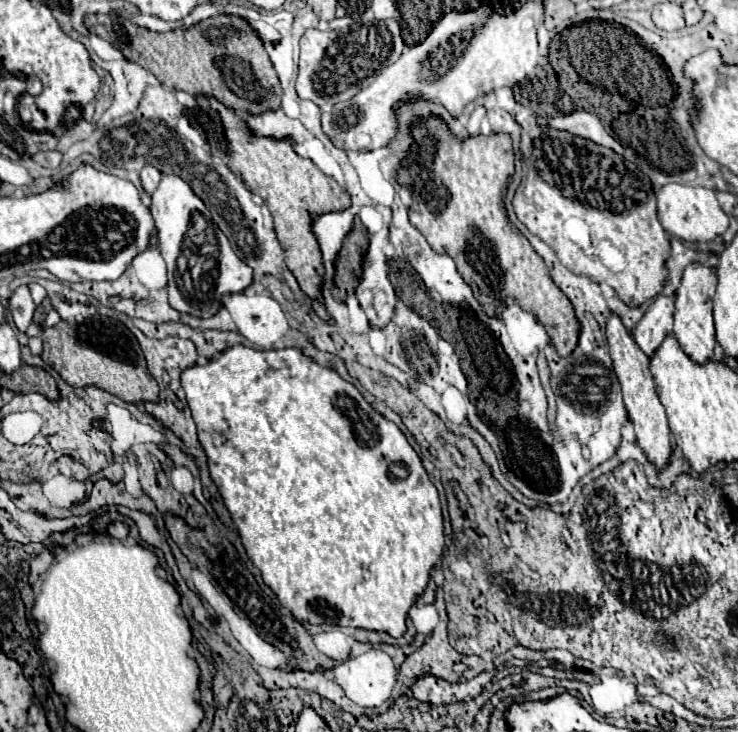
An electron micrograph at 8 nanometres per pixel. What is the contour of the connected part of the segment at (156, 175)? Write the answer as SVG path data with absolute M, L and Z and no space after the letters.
M143 166L141 170L141 182L147 192L153 192L161 180L161 172L155 166Z

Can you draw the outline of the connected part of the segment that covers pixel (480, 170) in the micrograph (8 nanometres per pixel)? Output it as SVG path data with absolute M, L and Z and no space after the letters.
M421 116L411 126L413 144L397 170L397 182L413 192L409 220L423 232L435 252L449 254L463 280L473 288L473 294L485 306L487 314L497 314L505 298L513 298L525 310L537 314L539 322L547 328L553 346L561 356L573 352L579 334L579 322L573 314L569 298L553 282L543 258L533 250L529 240L509 222L503 204L503 188L515 172L515 156L511 136L497 132L491 136L465 136L457 138L441 116Z

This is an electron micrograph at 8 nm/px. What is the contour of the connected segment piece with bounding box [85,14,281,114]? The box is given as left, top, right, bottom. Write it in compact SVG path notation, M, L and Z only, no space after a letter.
M87 14L85 22L91 34L111 40L127 60L151 70L165 86L189 94L215 96L225 106L249 114L277 110L281 104L281 84L277 72L273 70L263 42L243 18L219 14L201 20L187 30L171 32L149 32L147 28L135 26L131 20L117 18L115 14Z

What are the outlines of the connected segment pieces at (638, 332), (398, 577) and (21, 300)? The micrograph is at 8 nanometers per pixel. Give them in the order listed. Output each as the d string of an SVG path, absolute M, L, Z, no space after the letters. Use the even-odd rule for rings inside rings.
M655 296L643 318L637 322L633 336L641 350L651 356L663 338L671 332L673 328L673 312L675 312L675 300L671 296Z
M243 344L223 350L219 356L211 358L205 366L189 366L181 372L181 388L187 394L187 404L192 418L197 424L199 442L207 454L209 472L213 482L223 496L223 502L237 524L241 542L251 558L251 562L261 570L263 582L277 594L279 602L293 612L295 618L307 620L311 624L337 624L337 626L357 626L375 632L387 632L393 638L405 634L407 610L413 606L415 598L425 590L429 582L429 572L443 554L443 516L437 488L429 480L419 454L411 448L401 428L387 420L383 414L373 426L373 406L363 398L363 394L347 380L343 380L335 370L319 366L301 348L283 350L253 350Z
M19 286L13 292L13 296L9 298L9 308L11 308L11 314L13 314L15 326L21 332L25 332L27 326L31 324L31 320L33 320L33 312L35 312L35 304L33 304L33 298L31 298L27 286Z

